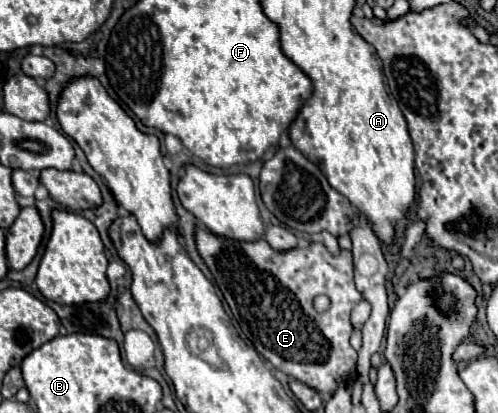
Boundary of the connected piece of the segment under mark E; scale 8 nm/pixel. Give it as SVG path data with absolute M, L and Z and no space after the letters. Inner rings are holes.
M203 228L197 230L195 240L197 240L199 254L203 256L211 274L215 276L217 286L221 288L243 334L251 340L251 344L257 348L257 352L265 360L269 360L283 374L311 386L321 396L329 396L337 390L341 382L349 382L357 378L357 368L355 368L357 352L349 344L349 338L353 332L349 316L351 316L353 306L359 304L363 296L359 294L353 282L351 252L341 250L339 256L331 256L329 250L319 242L311 244L309 248L275 252L265 240L257 240L257 242L227 240ZM317 294L327 294L331 298L331 308L327 312L321 312L321 314L315 312L311 302Z

